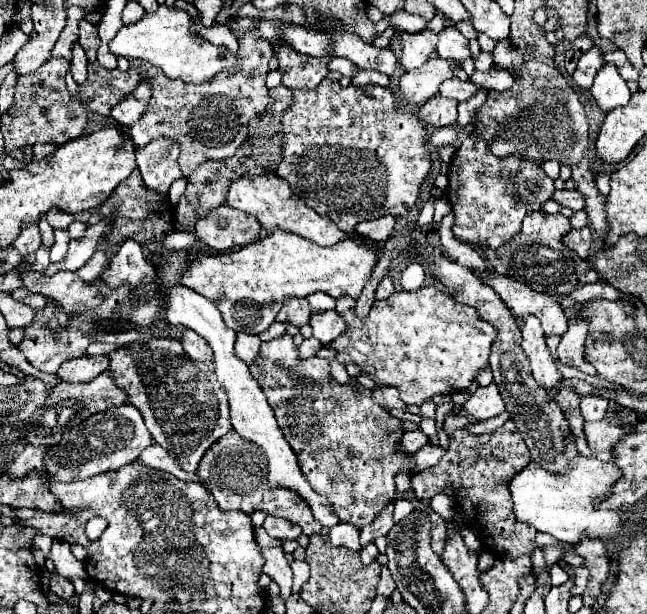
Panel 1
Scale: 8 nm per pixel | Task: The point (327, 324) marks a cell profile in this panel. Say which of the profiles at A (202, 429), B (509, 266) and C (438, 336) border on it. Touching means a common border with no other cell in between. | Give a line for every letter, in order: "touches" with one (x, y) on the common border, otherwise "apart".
A: apart
B: apart
C: touches (341, 332)

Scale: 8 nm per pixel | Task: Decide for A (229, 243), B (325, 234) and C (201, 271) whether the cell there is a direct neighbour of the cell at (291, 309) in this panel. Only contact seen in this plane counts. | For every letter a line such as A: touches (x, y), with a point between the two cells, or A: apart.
A: apart
B: apart
C: touches (284, 301)

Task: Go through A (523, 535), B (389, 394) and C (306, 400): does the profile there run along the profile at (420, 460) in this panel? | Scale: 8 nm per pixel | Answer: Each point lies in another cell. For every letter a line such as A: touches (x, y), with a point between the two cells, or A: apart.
A: touches (431, 466)
B: apart
C: touches (409, 464)

